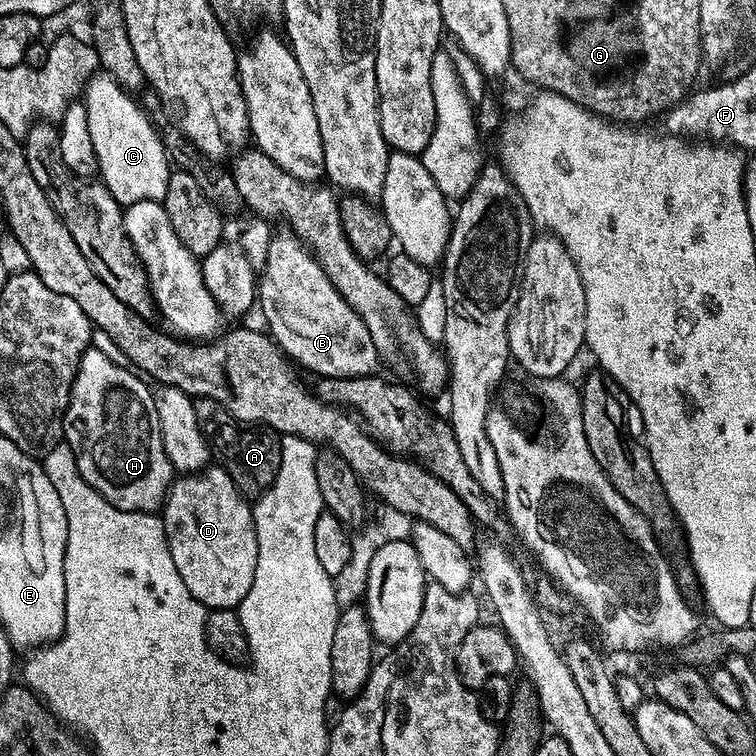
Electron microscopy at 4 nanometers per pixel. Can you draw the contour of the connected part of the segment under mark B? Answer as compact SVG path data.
M291 230L277 231L269 242L269 256L258 276L258 308L264 311L267 331L284 355L301 369L309 368L316 374L347 374L366 376L377 371L378 353L366 322L347 304L326 276L326 270L317 262L312 251Z

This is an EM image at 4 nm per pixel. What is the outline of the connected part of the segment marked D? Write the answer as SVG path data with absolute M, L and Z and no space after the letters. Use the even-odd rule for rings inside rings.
M209 466L199 472L180 474L172 481L168 489L168 497L164 500L162 519L166 530L166 542L170 546L170 556L174 558L174 566L178 566L178 574L182 574L182 582L186 582L186 590L198 598L205 608L239 609L242 598L250 594L250 586L256 581L258 566L258 538L256 523L252 517L252 504L245 493L230 478L225 468Z

